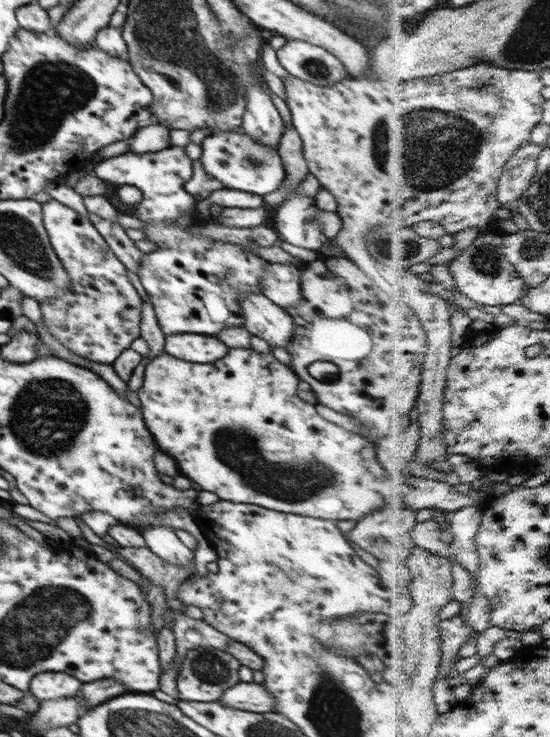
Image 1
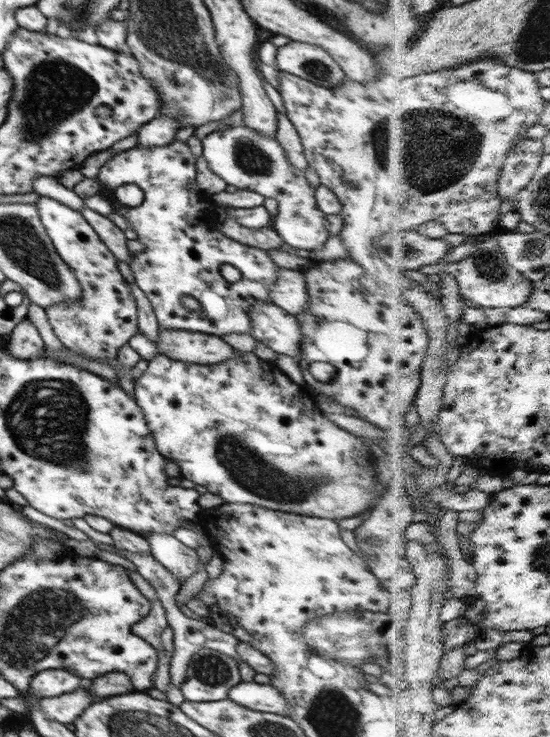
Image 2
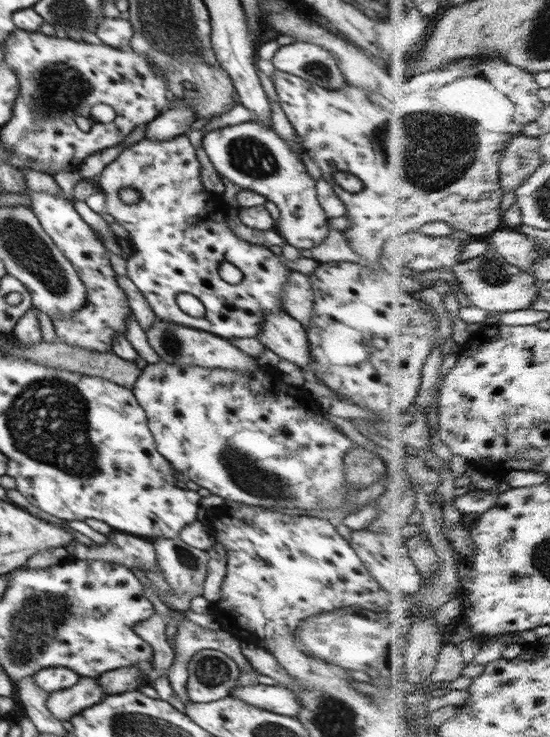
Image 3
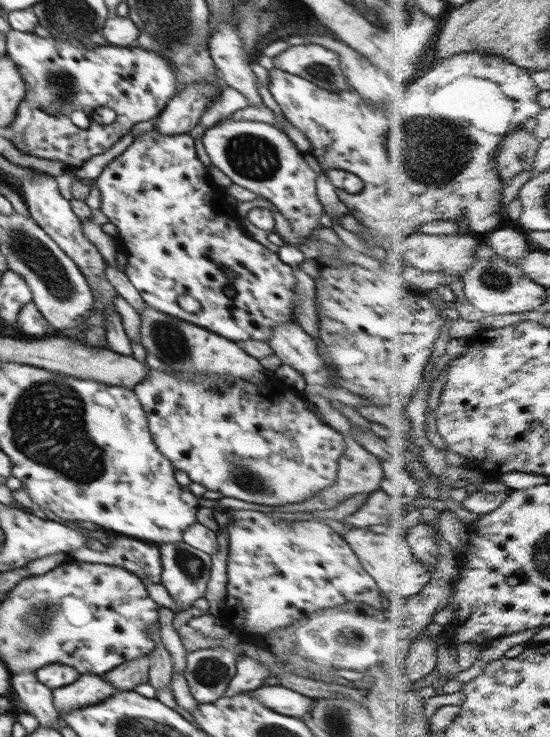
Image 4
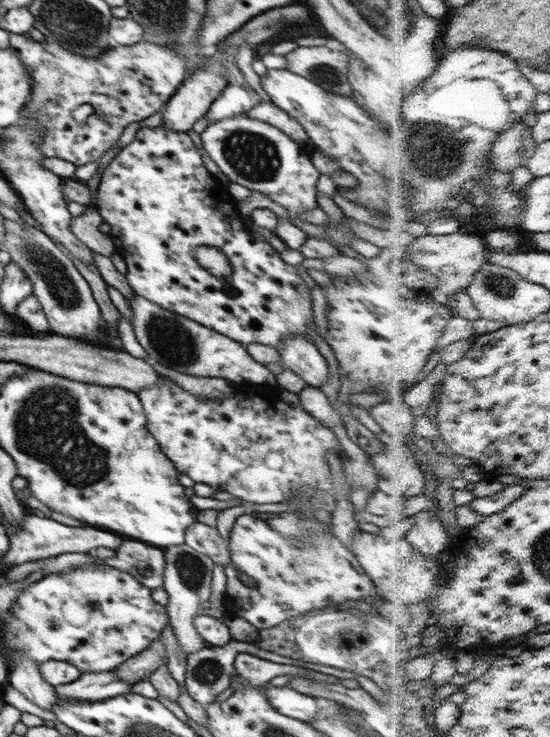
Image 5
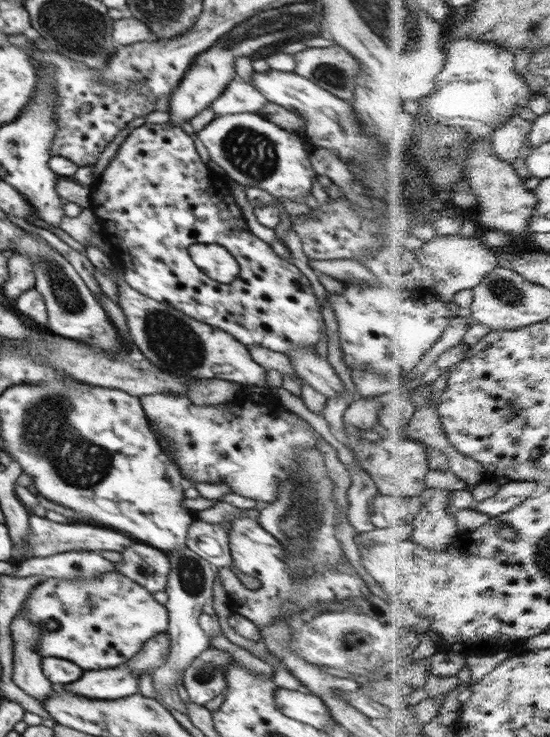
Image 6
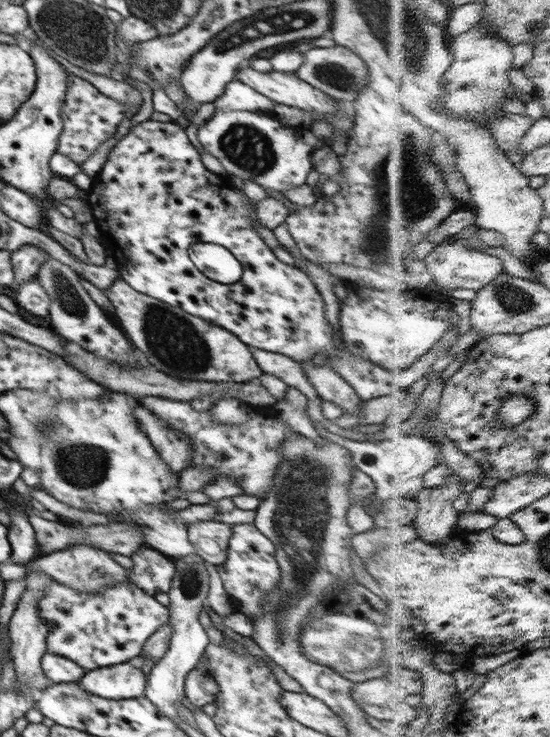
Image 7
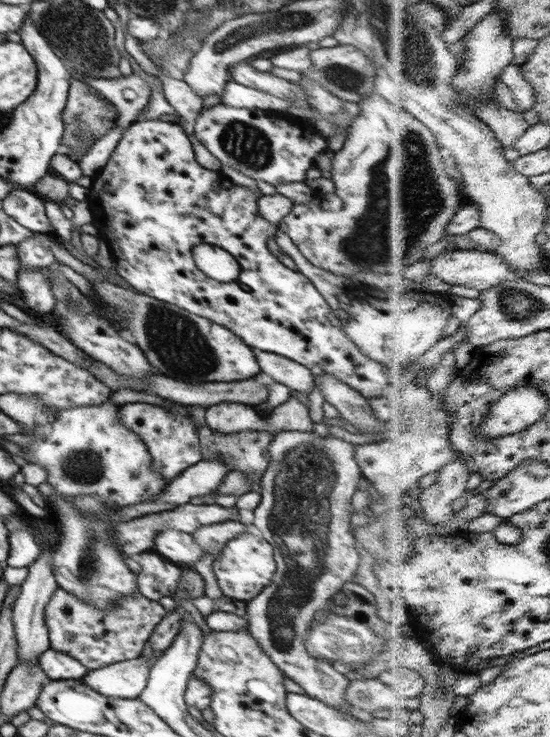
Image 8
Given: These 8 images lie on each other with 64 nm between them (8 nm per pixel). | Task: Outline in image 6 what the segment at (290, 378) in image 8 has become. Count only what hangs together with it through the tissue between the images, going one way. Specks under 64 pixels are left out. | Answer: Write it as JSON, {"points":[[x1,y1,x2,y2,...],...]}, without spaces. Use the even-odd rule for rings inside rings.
{"points":[[251,345,248,346,248,351,250,352,252,360,260,364,260,366,263,366,266,370,277,370,282,374,282,376,290,375,295,379,300,379,301,394,303,395,302,399,308,407,308,410,314,412,314,414,323,414,322,410,324,410,327,396,319,393,315,388,310,387,308,384,303,382,302,378,297,376,297,372,292,368,288,356,280,352,272,352,272,350]]}

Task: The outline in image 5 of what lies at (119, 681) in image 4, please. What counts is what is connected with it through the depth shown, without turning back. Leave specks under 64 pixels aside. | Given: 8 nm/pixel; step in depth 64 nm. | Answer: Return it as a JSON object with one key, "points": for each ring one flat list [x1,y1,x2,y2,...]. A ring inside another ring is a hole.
{"points":[[158,638,146,650,118,665,113,672,122,681,133,686,138,682,148,681,151,672,164,663,167,664,166,650]]}

